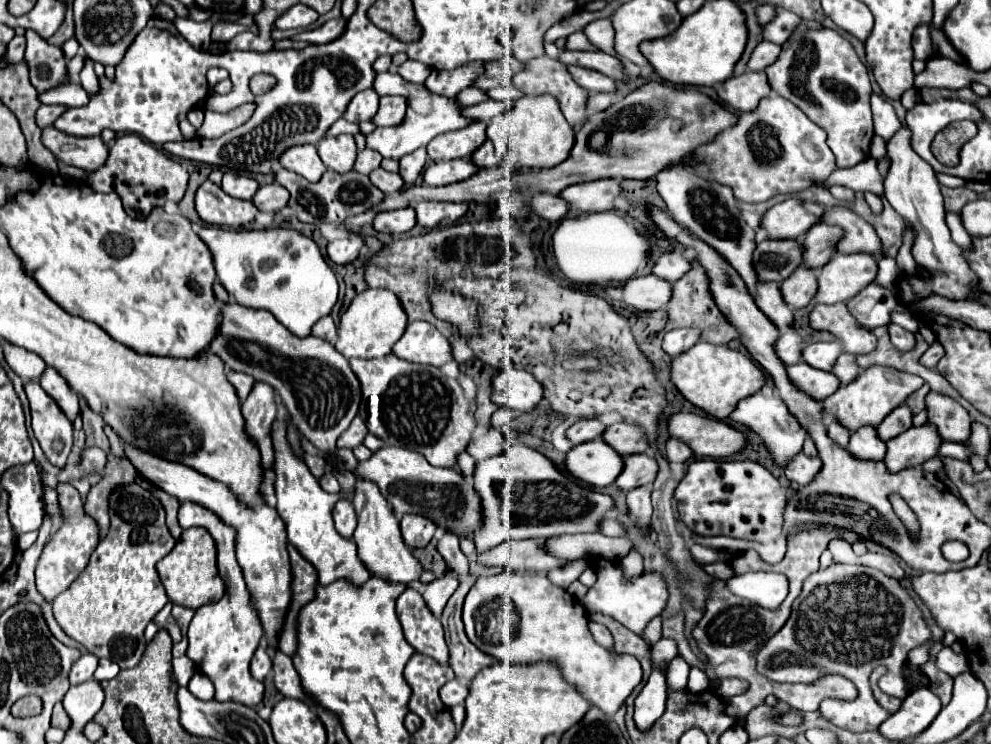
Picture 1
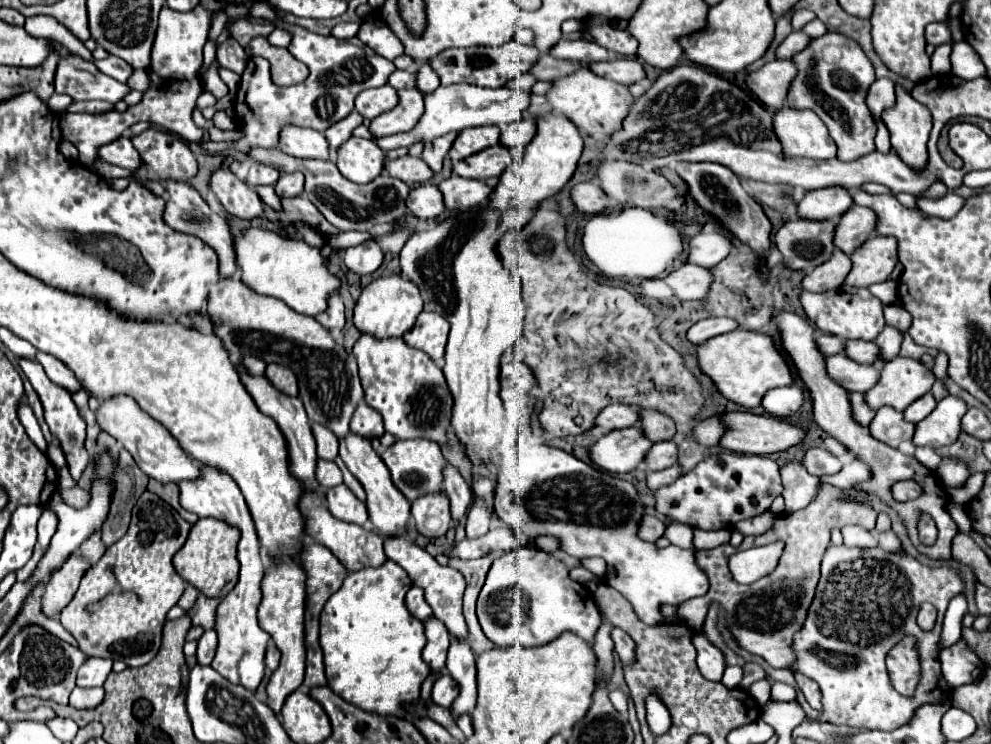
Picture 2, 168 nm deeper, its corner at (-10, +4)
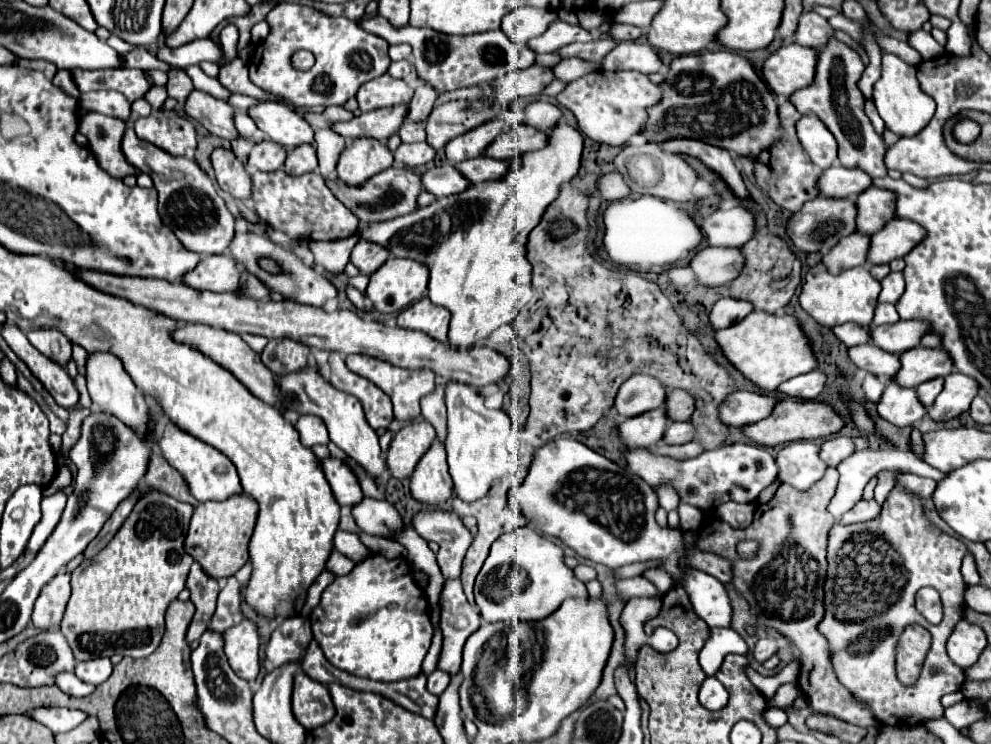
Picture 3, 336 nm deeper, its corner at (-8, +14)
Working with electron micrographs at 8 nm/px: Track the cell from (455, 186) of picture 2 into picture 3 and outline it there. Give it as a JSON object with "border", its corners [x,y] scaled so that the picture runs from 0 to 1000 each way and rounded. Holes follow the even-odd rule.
{"border":[[[479,211],[473,216],[465,216],[465,222],[459,222],[459,227],[473,241],[475,249],[487,246],[487,243],[495,243],[495,241],[504,241],[512,233],[516,216],[502,216],[502,214],[493,214],[493,211]]]}

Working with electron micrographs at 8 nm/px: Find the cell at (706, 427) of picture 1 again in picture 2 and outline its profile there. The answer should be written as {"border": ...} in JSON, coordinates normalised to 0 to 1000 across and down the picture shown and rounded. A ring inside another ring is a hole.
{"border":[[[755,552],[733,554],[728,556],[728,566],[734,573],[734,585],[728,590],[728,601],[742,606],[742,609],[756,609],[756,612],[778,612],[784,606],[792,606],[796,601],[806,598],[812,590],[812,579],[804,571],[796,571],[790,563],[778,560],[775,556],[765,558]]]}

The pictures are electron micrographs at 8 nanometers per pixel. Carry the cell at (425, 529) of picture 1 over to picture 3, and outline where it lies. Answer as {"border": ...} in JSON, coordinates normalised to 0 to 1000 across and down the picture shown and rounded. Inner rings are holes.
{"border":[[[441,593],[427,612],[415,641],[415,665],[419,673],[433,681],[447,681],[457,668],[457,649],[449,614],[449,603]]]}

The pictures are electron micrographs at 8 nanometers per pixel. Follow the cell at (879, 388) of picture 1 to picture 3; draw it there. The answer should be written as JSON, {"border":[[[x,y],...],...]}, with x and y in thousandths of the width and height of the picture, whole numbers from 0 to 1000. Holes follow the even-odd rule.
{"border":[[[923,466],[907,477],[909,496],[905,504],[901,504],[901,512],[913,523],[923,523],[925,517],[946,509],[946,507],[956,507],[962,501],[962,485],[952,469],[933,469],[933,466]]]}

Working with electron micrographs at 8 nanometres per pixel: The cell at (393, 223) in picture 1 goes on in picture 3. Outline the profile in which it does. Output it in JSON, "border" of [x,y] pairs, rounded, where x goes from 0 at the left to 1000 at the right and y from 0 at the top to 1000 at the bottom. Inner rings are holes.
{"border":[[[437,222],[425,235],[427,254],[437,259],[441,267],[461,262],[473,251],[473,243],[457,222]]]}

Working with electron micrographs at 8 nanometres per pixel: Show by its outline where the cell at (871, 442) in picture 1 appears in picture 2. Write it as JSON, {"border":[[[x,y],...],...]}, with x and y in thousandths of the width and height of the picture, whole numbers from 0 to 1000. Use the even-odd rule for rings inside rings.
{"border":[[[889,547],[883,558],[883,563],[877,571],[879,585],[883,585],[883,590],[905,601],[909,593],[919,593],[921,582],[923,582],[923,571],[911,563],[909,552],[903,552],[901,547]]]}

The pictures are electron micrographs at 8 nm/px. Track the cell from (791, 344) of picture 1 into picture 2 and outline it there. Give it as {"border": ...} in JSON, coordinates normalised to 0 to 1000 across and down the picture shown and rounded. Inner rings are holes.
{"border":[[[826,448],[824,450],[824,461],[826,461],[826,469],[832,474],[832,477],[845,477],[853,469],[853,461],[847,456],[847,453],[841,453],[841,450],[832,450],[832,448]]]}

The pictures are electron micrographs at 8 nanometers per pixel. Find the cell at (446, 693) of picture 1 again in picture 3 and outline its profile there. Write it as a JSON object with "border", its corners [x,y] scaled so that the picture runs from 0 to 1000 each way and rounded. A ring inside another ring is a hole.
{"border":[[[439,899],[433,910],[431,910],[431,926],[437,934],[445,934],[453,921],[453,907],[445,905],[445,899]]]}

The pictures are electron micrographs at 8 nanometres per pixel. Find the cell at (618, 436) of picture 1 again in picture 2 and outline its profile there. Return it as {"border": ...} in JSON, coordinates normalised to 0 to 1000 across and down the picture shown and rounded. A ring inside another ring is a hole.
{"border":[[[649,550],[647,566],[649,566],[649,579],[651,579],[651,585],[653,585],[659,595],[679,590],[679,585],[681,585],[681,566],[679,566],[675,558],[667,555],[667,552]]]}

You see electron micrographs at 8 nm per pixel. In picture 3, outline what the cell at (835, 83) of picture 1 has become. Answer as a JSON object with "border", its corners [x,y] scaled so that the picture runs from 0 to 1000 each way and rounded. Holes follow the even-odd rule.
{"border":[[[839,50],[832,63],[824,66],[824,101],[820,114],[806,120],[796,130],[806,152],[822,152],[835,173],[841,179],[847,195],[847,216],[855,227],[869,227],[877,233],[879,241],[895,238],[895,224],[891,222],[891,208],[895,203],[891,187],[883,179],[877,157],[871,149],[873,130],[865,117],[873,87],[863,66],[849,58],[845,50]]]}

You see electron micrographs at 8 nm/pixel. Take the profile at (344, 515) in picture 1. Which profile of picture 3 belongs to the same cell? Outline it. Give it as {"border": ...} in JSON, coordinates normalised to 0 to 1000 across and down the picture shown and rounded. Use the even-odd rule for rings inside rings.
{"border":[[[332,614],[332,617],[324,620],[324,628],[334,652],[336,668],[344,681],[356,681],[356,679],[360,679],[360,673],[366,671],[366,660],[360,649],[358,638],[346,620]]]}

